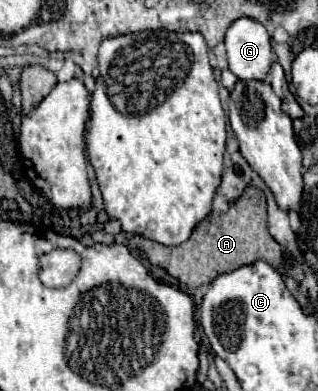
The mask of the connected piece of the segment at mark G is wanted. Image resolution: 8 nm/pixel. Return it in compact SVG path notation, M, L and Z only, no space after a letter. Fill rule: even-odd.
M238 18L230 24L224 38L228 68L240 80L264 80L272 64L272 40L264 24L256 18Z

